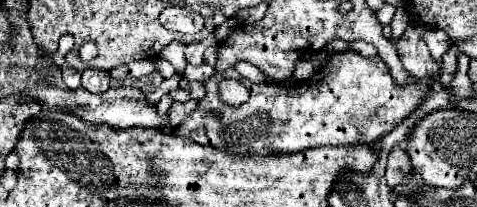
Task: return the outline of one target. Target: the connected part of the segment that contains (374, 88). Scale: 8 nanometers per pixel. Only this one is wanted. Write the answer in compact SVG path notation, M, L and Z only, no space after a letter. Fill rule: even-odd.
M349 51L335 53L317 73L291 89L251 83L241 79L235 69L225 69L203 83L207 91L205 97L199 101L197 109L173 129L173 135L197 139L201 145L211 145L231 155L261 157L299 153L323 145L373 143L423 103L429 83L431 79L413 79L413 83L399 87L379 57L367 59ZM229 77L239 79L251 93L249 101L241 107L229 107L219 101L217 83Z

